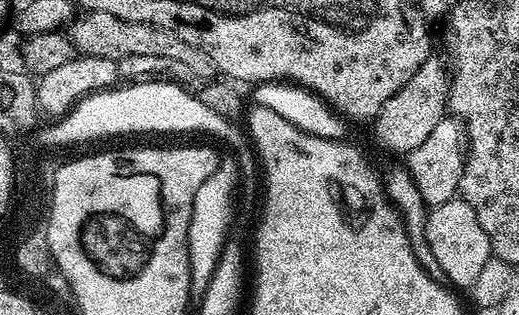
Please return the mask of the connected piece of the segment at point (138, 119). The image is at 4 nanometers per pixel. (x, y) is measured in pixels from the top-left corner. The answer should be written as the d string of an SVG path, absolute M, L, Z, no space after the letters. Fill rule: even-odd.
M128 84L84 97L71 112L52 122L49 128L41 127L34 140L45 144L45 149L60 150L68 143L83 145L86 140L96 140L107 132L209 132L225 140L236 151L234 156L237 161L253 159L249 137L241 129L240 133L234 125L231 119L219 116L209 106L204 106L199 95L181 88L179 84Z

